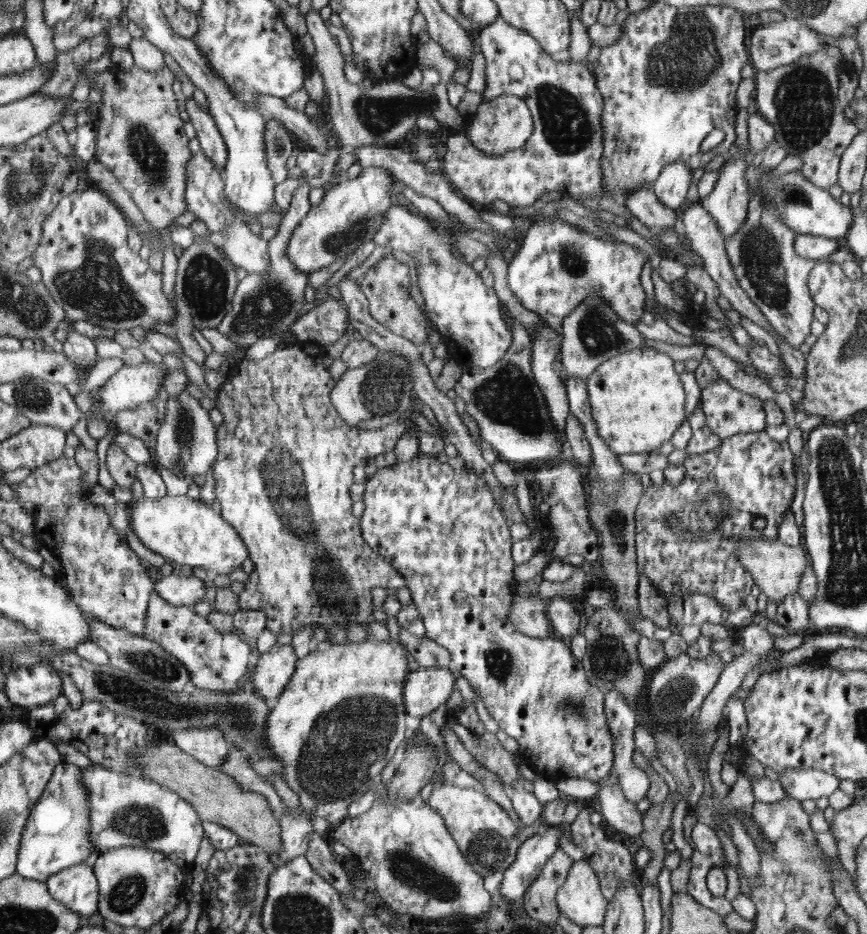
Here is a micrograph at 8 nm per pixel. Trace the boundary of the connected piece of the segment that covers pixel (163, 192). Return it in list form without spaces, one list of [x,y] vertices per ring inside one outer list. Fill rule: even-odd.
[[[136,65],[128,70],[105,70],[100,71],[100,73],[93,73],[90,76],[90,88],[97,87],[102,91],[102,100],[100,105],[100,110],[98,113],[98,118],[94,123],[95,128],[95,155],[94,158],[100,161],[104,166],[110,168],[110,172],[118,179],[118,182],[122,185],[124,190],[128,191],[128,194],[131,196],[131,202],[140,209],[146,221],[154,227],[156,230],[166,229],[170,227],[174,220],[178,216],[182,216],[186,212],[186,197],[184,197],[184,190],[186,190],[186,164],[188,160],[192,158],[193,152],[189,149],[188,146],[188,136],[184,133],[184,121],[180,118],[180,112],[178,108],[177,96],[174,93],[172,86],[176,84],[175,76],[168,69],[166,65],[158,69],[157,71],[148,71],[144,70]]]

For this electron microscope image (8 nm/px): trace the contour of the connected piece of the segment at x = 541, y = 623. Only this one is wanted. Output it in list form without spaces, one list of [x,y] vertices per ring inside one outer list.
[[[515,593],[512,605],[508,610],[508,618],[514,623],[516,630],[530,638],[546,638],[550,636],[550,621],[546,614],[546,600],[540,597]]]

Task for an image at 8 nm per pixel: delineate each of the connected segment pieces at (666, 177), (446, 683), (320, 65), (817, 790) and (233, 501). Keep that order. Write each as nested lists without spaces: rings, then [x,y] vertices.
[[[676,160],[664,166],[660,177],[652,183],[656,196],[670,210],[678,210],[680,206],[686,204],[684,200],[686,200],[688,186],[690,186],[690,173],[692,170],[684,162]]]
[[[444,667],[419,668],[417,671],[408,671],[407,680],[404,681],[404,707],[407,716],[422,718],[429,716],[440,705],[444,705],[455,688],[454,671]]]
[[[311,8],[305,17],[305,22],[307,23],[307,33],[312,35],[315,44],[315,53],[311,59],[324,79],[329,102],[328,114],[332,120],[335,138],[340,146],[340,158],[336,161],[336,173],[332,175],[328,184],[323,186],[325,191],[348,180],[348,168],[358,165],[358,157],[356,157],[354,150],[368,145],[373,147],[392,145],[399,138],[404,138],[408,130],[415,126],[416,119],[422,115],[436,118],[440,124],[445,124],[446,128],[462,126],[465,118],[460,115],[457,107],[449,104],[448,88],[446,87],[458,68],[457,59],[444,52],[437,42],[430,39],[417,47],[416,66],[420,69],[434,68],[437,70],[441,78],[438,86],[434,86],[425,94],[418,94],[415,92],[415,88],[408,88],[398,79],[392,79],[383,80],[382,83],[365,90],[360,85],[353,85],[346,80],[343,71],[343,54],[333,31],[324,24],[319,12]]]
[[[789,768],[779,772],[787,797],[802,801],[829,797],[840,786],[840,779],[818,769]]]
[[[293,343],[285,345],[282,349],[276,349],[271,355],[258,361],[244,358],[234,363],[227,374],[225,384],[216,391],[215,410],[224,416],[224,422],[217,428],[218,457],[214,467],[214,479],[216,480],[216,506],[228,520],[228,524],[240,534],[248,548],[250,560],[254,563],[254,571],[250,572],[248,580],[244,581],[244,590],[238,594],[238,606],[241,610],[262,610],[266,614],[266,630],[272,634],[292,634],[300,632],[308,624],[318,624],[326,628],[327,642],[332,644],[344,644],[344,642],[364,642],[368,640],[368,624],[372,620],[372,590],[374,588],[396,588],[396,591],[408,589],[408,583],[399,571],[396,571],[382,555],[370,550],[367,540],[362,536],[362,530],[352,516],[352,498],[350,498],[350,486],[352,486],[352,470],[362,464],[366,458],[379,456],[380,454],[395,449],[395,444],[403,437],[407,430],[414,427],[414,423],[408,419],[403,423],[396,422],[380,429],[360,429],[352,427],[342,418],[332,402],[332,390],[336,388],[336,379],[332,378],[331,370],[321,360],[321,351],[313,345],[306,343]]]

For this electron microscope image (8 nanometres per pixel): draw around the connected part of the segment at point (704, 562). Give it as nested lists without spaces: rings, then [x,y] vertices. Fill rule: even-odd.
[[[764,430],[756,433],[741,433],[735,435],[733,438],[722,439],[721,444],[715,450],[688,457],[683,463],[686,474],[678,486],[672,486],[672,484],[666,480],[662,486],[652,485],[644,496],[642,496],[637,505],[637,510],[635,511],[635,548],[637,552],[639,577],[645,576],[648,578],[648,580],[652,582],[652,586],[658,590],[659,594],[665,599],[668,598],[668,600],[672,598],[672,600],[676,600],[676,602],[684,602],[686,596],[692,596],[692,594],[706,594],[706,596],[712,596],[712,598],[718,600],[718,604],[724,609],[724,617],[728,616],[728,614],[732,614],[732,612],[736,612],[740,606],[744,606],[744,600],[750,596],[750,592],[752,592],[756,581],[751,572],[745,568],[745,564],[739,560],[734,542],[738,542],[738,540],[750,542],[750,540],[760,540],[760,538],[762,538],[762,540],[779,540],[778,534],[781,521],[784,520],[784,516],[786,516],[796,493],[797,480],[793,458],[794,455],[790,451],[788,442],[774,442],[772,438],[768,437],[768,434],[766,434]],[[753,518],[765,518],[765,527],[762,530],[753,529]]]

